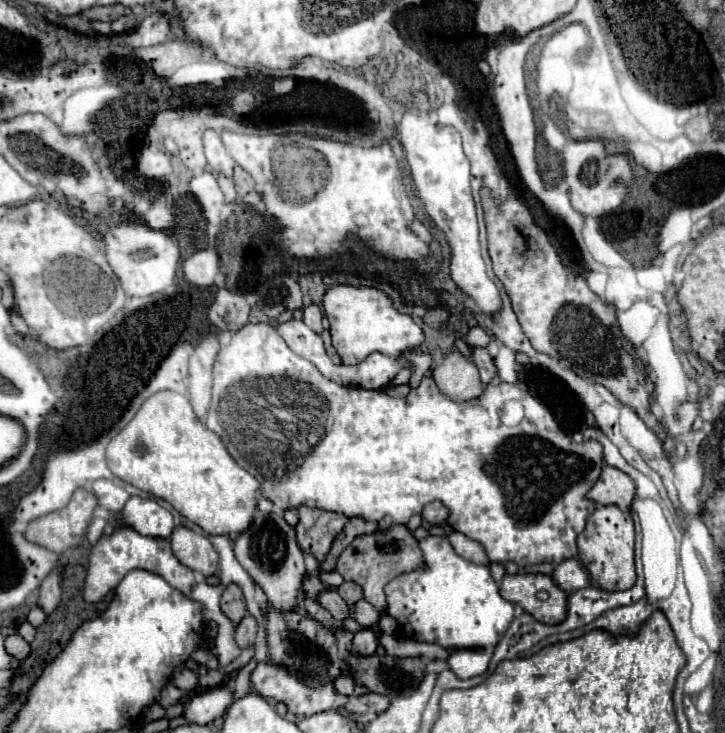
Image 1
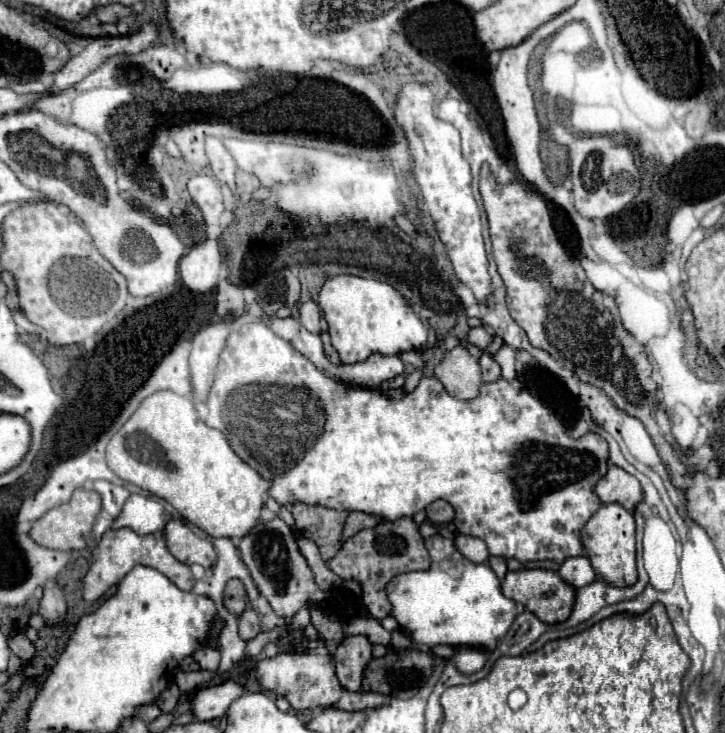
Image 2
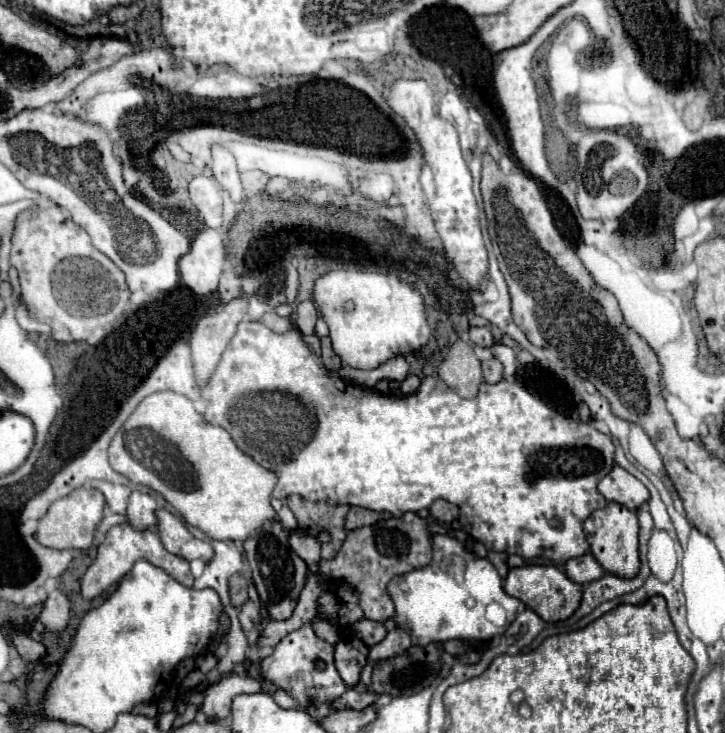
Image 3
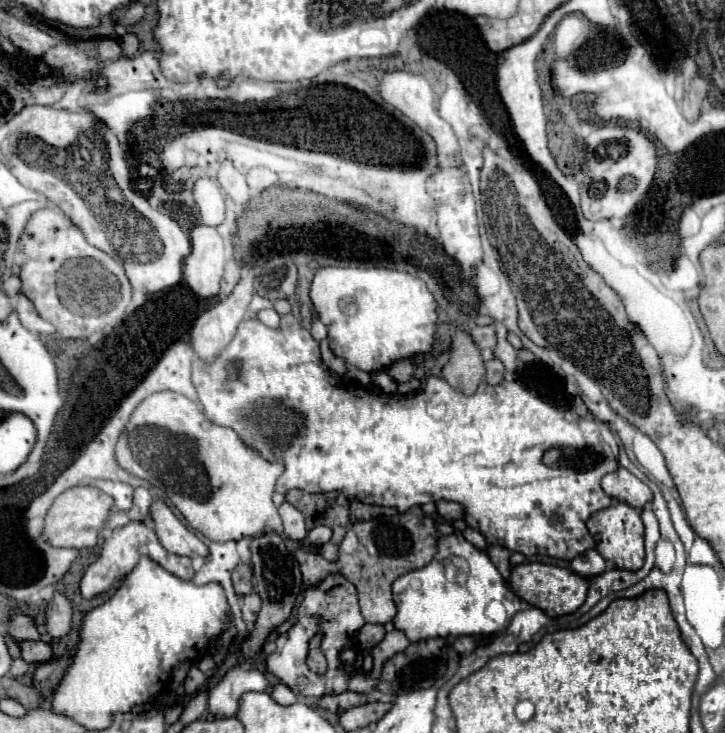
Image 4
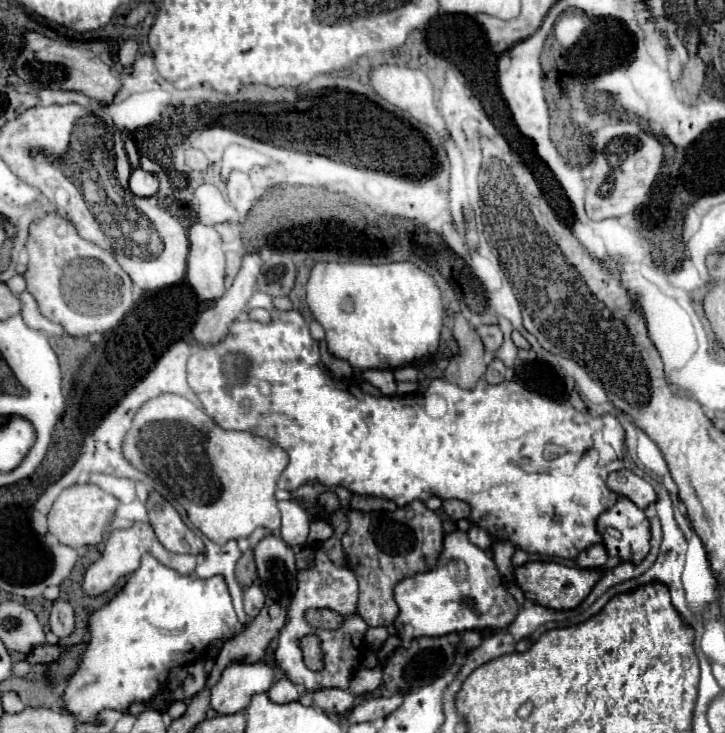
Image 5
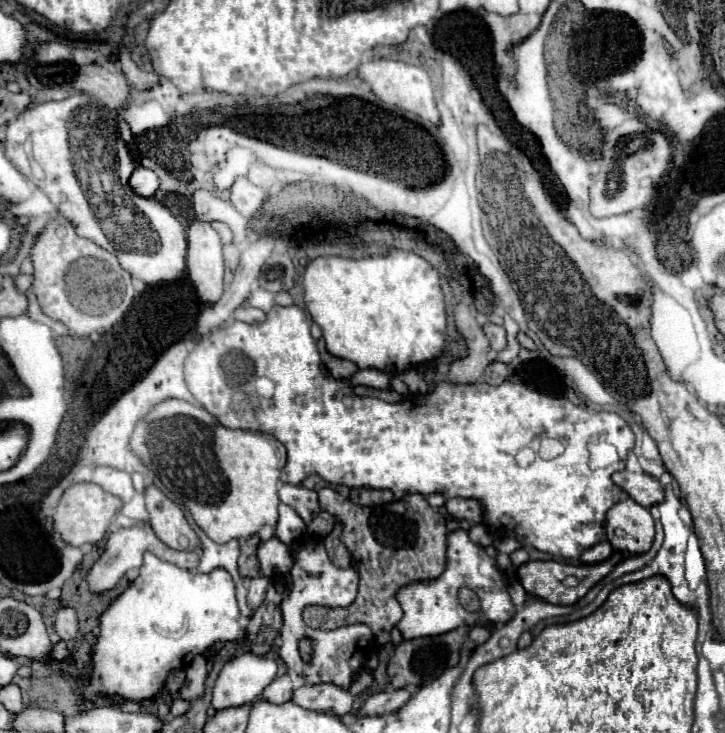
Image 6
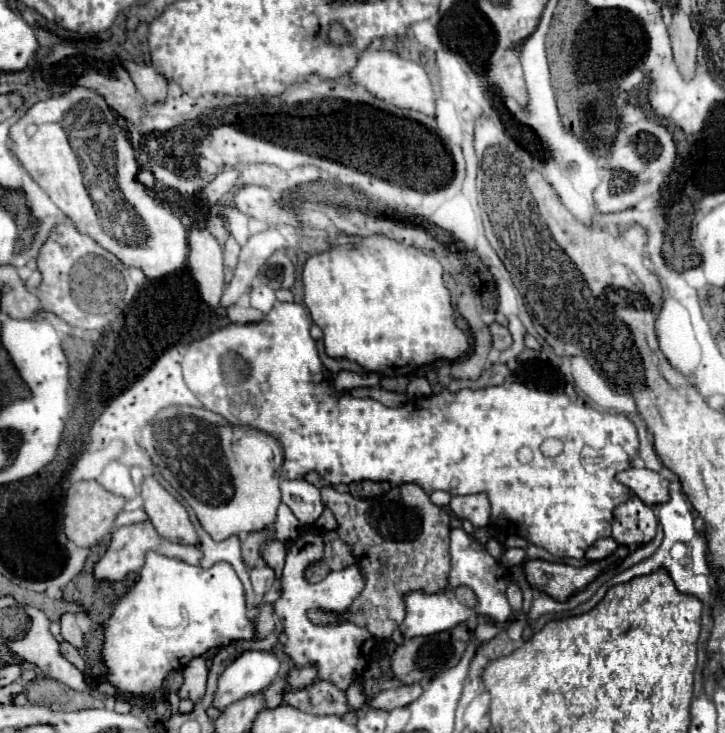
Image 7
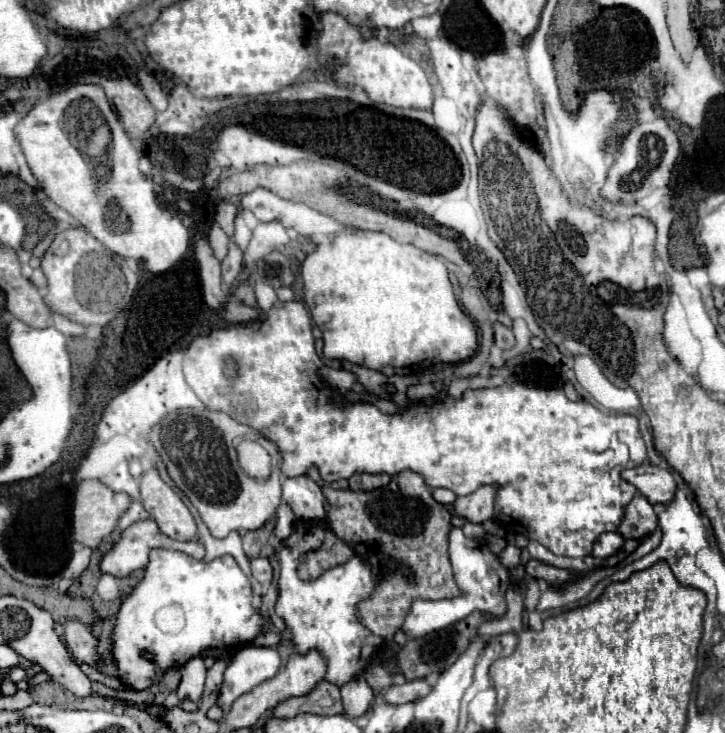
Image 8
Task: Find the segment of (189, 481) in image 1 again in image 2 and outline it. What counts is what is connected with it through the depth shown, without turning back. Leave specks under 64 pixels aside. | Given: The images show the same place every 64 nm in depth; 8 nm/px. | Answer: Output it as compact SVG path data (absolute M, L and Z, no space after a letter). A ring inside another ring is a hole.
M170 390L156 392L138 406L138 410L130 416L122 430L112 436L106 448L106 462L122 480L136 484L158 498L164 498L190 524L198 526L212 538L244 538L260 520L264 498L272 486L272 482L264 480L260 472L256 472L236 456L220 430L210 428L200 420L190 398Z

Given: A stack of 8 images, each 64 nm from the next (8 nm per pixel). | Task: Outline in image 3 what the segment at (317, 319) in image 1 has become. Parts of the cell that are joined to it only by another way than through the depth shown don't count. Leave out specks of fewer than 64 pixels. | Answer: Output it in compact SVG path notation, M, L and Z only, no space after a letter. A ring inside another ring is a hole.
M312 300L300 302L298 304L298 318L296 318L296 326L302 334L314 334L314 324L316 324L318 312Z

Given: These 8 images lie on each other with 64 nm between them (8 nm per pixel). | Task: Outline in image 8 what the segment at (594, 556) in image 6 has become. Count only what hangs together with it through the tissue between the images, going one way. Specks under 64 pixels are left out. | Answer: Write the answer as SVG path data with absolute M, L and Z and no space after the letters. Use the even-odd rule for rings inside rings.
M604 532L604 536L600 536L600 538L596 540L592 556L596 556L596 558L608 558L608 556L612 556L622 544L624 544L624 538L620 536L620 532Z

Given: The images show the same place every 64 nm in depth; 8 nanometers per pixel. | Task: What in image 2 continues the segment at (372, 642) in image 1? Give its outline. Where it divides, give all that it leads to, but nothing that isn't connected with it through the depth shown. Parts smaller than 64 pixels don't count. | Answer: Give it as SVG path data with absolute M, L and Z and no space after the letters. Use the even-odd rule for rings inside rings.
M346 636L334 650L334 664L340 684L358 692L362 682L362 672L366 664L372 660L372 644L366 636Z

